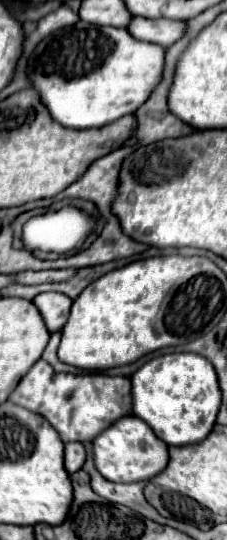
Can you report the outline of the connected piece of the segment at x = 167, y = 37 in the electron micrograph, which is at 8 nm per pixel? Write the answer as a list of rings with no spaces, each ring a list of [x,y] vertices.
[[[133,17],[127,25],[127,31],[147,43],[155,43],[161,47],[173,45],[179,37],[183,37],[185,23],[183,21],[171,21],[171,19],[147,19],[147,17]]]

